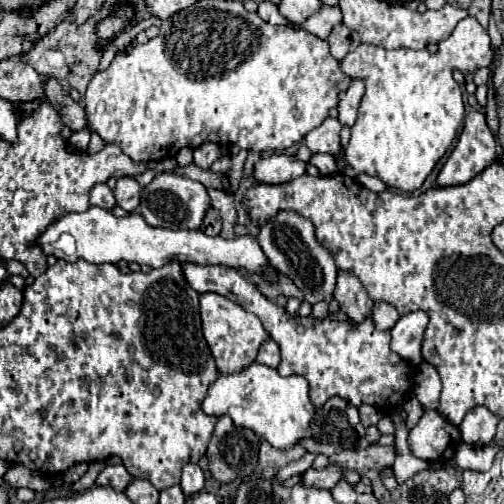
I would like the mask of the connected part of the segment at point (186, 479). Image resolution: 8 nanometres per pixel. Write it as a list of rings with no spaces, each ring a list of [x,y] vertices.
[[[187,464],[183,468],[183,474],[181,474],[181,490],[185,496],[191,496],[191,494],[197,494],[201,488],[203,488],[203,470],[197,466],[197,464]]]

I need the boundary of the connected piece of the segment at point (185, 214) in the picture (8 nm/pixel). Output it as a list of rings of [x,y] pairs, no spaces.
[[[173,172],[157,174],[145,188],[141,196],[141,216],[147,224],[157,228],[171,228],[171,230],[199,230],[207,210],[211,208],[211,200],[207,188],[201,182],[195,182],[187,176],[179,176]]]

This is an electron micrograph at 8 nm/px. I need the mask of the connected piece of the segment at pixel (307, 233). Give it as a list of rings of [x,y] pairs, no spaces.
[[[283,210],[277,216],[273,216],[265,226],[261,226],[257,240],[265,256],[271,260],[271,264],[303,292],[309,304],[333,300],[333,290],[337,282],[337,266],[333,262],[333,256],[315,240],[315,228],[311,220],[291,210]]]

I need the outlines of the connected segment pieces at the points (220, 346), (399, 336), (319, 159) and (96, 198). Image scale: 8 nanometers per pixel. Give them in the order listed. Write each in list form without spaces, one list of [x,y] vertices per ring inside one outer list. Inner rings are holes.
[[[215,292],[201,294],[201,322],[203,322],[203,336],[211,348],[211,354],[215,356],[217,368],[219,372],[227,372],[227,374],[241,372],[243,368],[247,368],[247,364],[253,364],[261,344],[269,338],[267,330],[263,334],[261,320],[255,314],[247,312],[239,304]]]
[[[411,312],[401,316],[391,328],[391,350],[413,366],[419,366],[423,360],[421,342],[427,322],[429,316],[425,312]]]
[[[313,154],[313,156],[311,156],[311,160],[309,160],[309,164],[317,166],[317,168],[319,168],[319,172],[321,172],[323,176],[329,176],[329,174],[339,172],[337,162],[335,162],[335,158],[333,158],[331,154]]]
[[[95,184],[95,188],[91,188],[91,192],[89,192],[89,198],[91,198],[89,200],[91,206],[99,206],[105,210],[111,210],[115,206],[113,190],[107,184]]]

